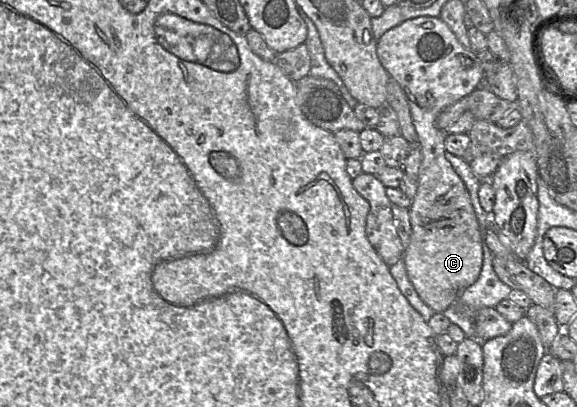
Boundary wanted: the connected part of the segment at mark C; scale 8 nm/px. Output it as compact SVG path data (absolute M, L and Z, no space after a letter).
M419 16L387 30L377 40L376 53L381 65L405 94L422 153L417 192L408 208L411 237L402 259L408 278L420 299L435 313L442 313L464 289L477 281L483 264L483 233L462 179L445 158L446 133L437 127L436 119L443 109L481 86L482 67L475 53L466 49L439 17Z

